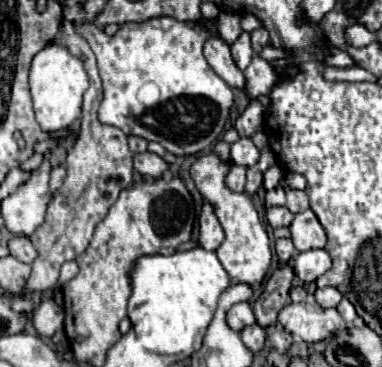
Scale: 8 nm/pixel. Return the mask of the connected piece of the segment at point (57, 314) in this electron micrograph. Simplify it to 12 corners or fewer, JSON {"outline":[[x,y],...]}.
{"outline":[[54,298],[42,300],[34,326],[42,338],[62,330],[64,308]]}

